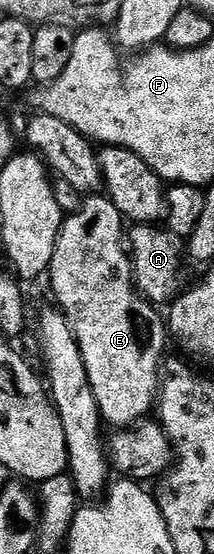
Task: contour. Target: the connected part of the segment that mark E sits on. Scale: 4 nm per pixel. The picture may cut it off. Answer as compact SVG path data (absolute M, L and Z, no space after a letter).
M96 193L88 195L82 200L82 207L76 212L68 214L63 221L63 227L57 237L57 245L53 249L53 261L49 268L49 280L51 279L51 291L55 294L58 310L63 312L67 318L69 329L81 349L81 361L85 361L85 373L89 377L89 385L93 389L93 397L97 397L97 409L104 424L112 423L112 428L122 429L131 426L132 423L138 423L140 419L146 419L152 414L153 408L157 403L159 385L161 382L161 364L164 362L165 354L163 350L169 344L169 327L158 315L156 308L148 303L142 295L135 289L135 275L131 272L131 257L128 244L125 242L125 220L123 214L113 205L113 201L108 199L106 194Z

